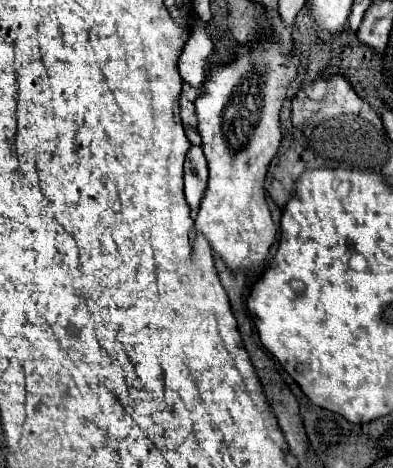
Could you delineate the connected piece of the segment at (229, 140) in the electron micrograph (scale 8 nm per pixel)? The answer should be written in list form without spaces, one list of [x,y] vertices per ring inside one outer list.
[[[256,43],[256,47],[242,47],[236,61],[210,69],[208,81],[204,81],[204,95],[194,103],[198,115],[198,133],[202,133],[202,149],[210,169],[208,189],[196,215],[196,233],[202,233],[208,239],[214,255],[218,255],[232,273],[244,271],[252,277],[260,273],[270,253],[270,245],[276,239],[276,227],[264,197],[264,179],[282,139],[278,113],[286,97],[286,85],[296,75],[296,69],[298,53],[282,55],[276,43]]]

